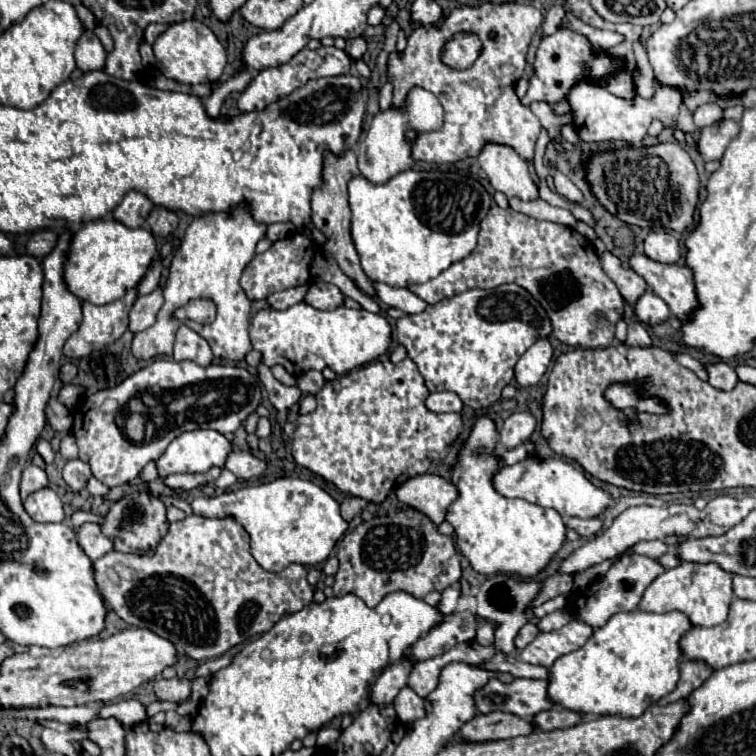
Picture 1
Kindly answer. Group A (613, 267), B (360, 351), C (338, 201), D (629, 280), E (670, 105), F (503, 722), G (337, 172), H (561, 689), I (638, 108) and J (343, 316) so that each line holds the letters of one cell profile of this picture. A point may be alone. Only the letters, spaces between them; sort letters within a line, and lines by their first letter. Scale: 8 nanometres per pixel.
A D
B J
C G
E I
F
H

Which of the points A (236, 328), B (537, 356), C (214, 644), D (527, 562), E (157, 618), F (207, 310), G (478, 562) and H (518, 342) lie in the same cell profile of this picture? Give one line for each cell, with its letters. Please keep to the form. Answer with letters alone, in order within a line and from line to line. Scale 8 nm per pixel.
A
B
C E
D G
F
H

